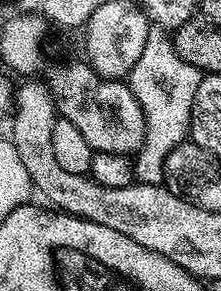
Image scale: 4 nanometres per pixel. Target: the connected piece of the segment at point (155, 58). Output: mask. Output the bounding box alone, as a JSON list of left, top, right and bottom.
[128,29,203,173]

